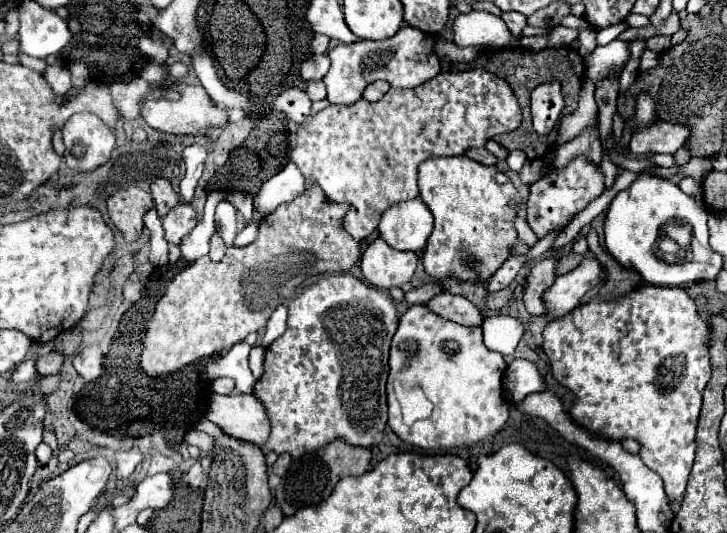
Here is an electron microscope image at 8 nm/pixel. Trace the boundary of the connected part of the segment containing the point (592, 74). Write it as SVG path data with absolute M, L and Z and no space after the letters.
M613 40L607 46L599 46L595 48L595 52L591 56L585 58L585 66L587 66L587 76L597 82L601 78L607 78L615 72L621 72L623 66L629 60L629 42L623 40Z

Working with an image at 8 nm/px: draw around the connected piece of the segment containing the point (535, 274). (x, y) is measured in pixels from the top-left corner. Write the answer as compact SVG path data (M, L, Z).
M545 258L541 262L537 262L529 274L527 286L525 286L525 308L529 314L533 316L541 316L545 314L545 302L543 302L543 294L545 290L549 290L555 282L555 258Z

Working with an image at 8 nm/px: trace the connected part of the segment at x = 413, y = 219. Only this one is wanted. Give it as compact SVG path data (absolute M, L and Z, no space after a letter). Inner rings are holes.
M407 200L393 204L379 220L379 238L383 238L395 250L419 252L425 248L433 230L433 216L429 208L419 200Z

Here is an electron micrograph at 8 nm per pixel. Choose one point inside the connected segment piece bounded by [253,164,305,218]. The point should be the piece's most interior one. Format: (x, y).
(285, 186)

